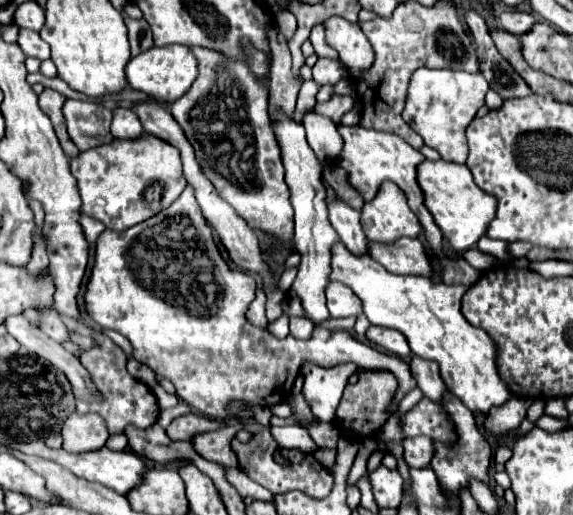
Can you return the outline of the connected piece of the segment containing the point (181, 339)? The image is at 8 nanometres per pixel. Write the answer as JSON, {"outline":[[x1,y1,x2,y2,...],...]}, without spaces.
{"outline":[[187,186,173,206,141,222,139,226,133,226,121,234,113,230,101,232,95,244,95,264,91,268,87,290,83,296,83,312,101,328,111,328,123,334,133,346,135,360,169,378,177,388,177,396,209,418,225,420,229,416,229,400,245,400,245,404,261,406,285,402,291,396,293,382,305,360,319,366,353,362,359,368,389,370,399,380,399,398,403,398,411,388,417,386,409,374,407,362,397,356,381,354,367,344,361,344,348,331,330,331,317,327,307,342,295,340,293,336,277,340,269,330,257,328,247,322,245,312,253,298,255,280,249,274,231,270,231,266,221,258,221,252,213,242,211,226,201,214,193,188]]}

